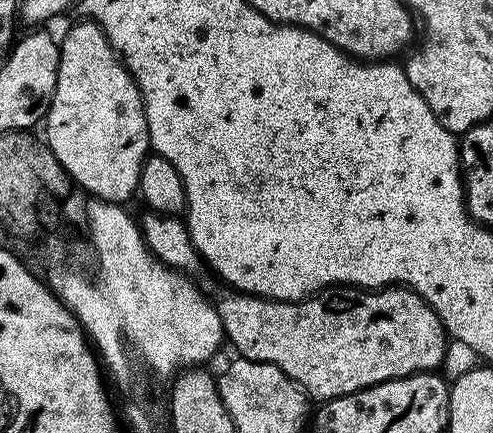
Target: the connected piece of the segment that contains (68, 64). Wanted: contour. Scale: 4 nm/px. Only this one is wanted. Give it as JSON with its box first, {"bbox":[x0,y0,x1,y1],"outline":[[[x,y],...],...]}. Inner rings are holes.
{"bbox":[45,20,151,204],"outline":[[[79,20],[61,38],[57,88],[45,119],[46,126],[46,146],[63,165],[64,172],[76,187],[79,185],[81,189],[88,190],[90,197],[100,202],[123,204],[126,198],[136,197],[143,161],[149,157],[151,150],[151,133],[147,130],[143,93],[139,91],[135,77],[127,71],[123,59],[111,47],[98,22]]]}

